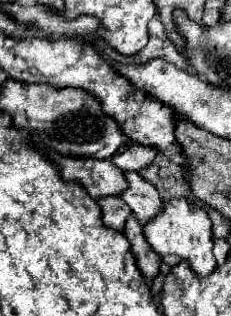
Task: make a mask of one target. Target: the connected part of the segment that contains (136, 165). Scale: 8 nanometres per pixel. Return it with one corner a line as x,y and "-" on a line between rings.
132,141
120,153
116,153
116,157
112,157
112,163
116,163
118,169
122,169
124,173
126,171
140,171
154,161
156,153
158,153
158,149

